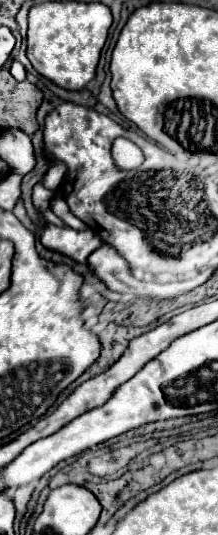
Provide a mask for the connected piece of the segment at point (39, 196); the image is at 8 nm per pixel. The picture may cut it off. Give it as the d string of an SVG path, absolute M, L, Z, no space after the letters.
M37 182L35 188L33 188L33 204L39 208L39 212L43 213L51 206L51 198L53 198L55 192L47 190L43 186L43 182Z

